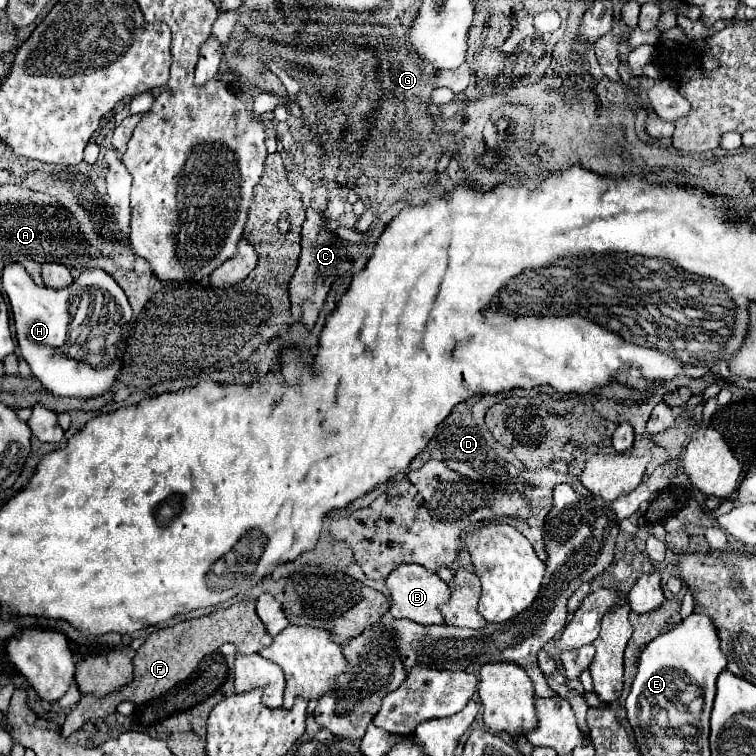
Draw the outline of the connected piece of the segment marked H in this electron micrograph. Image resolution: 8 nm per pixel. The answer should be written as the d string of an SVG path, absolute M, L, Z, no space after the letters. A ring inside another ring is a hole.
M10 263L2 271L2 287L10 299L20 353L52 395L92 399L112 391L130 333L132 307L106 271L88 269L66 289L50 289L38 287L20 263Z

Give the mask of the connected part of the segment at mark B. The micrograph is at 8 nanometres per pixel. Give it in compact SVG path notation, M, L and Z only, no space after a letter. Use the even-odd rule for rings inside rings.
M404 563L388 575L386 585L388 585L390 597L392 597L392 607L390 607L392 617L398 617L398 619L406 617L406 619L422 623L422 625L444 623L440 605L446 603L446 599L450 599L450 587L436 573L432 573L426 567L416 565L416 563Z

